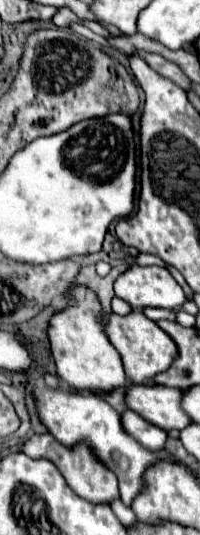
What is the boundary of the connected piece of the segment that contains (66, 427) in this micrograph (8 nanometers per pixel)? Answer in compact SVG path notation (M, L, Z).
M34 387L34 399L36 399L36 409L38 409L42 423L60 443L74 445L78 441L86 441L96 451L100 461L116 473L120 481L122 501L128 507L142 489L144 469L160 459L170 459L166 451L152 453L140 447L130 435L126 435L120 423L120 413L116 413L104 399L96 395L76 395L76 393L64 391L63 388Z

